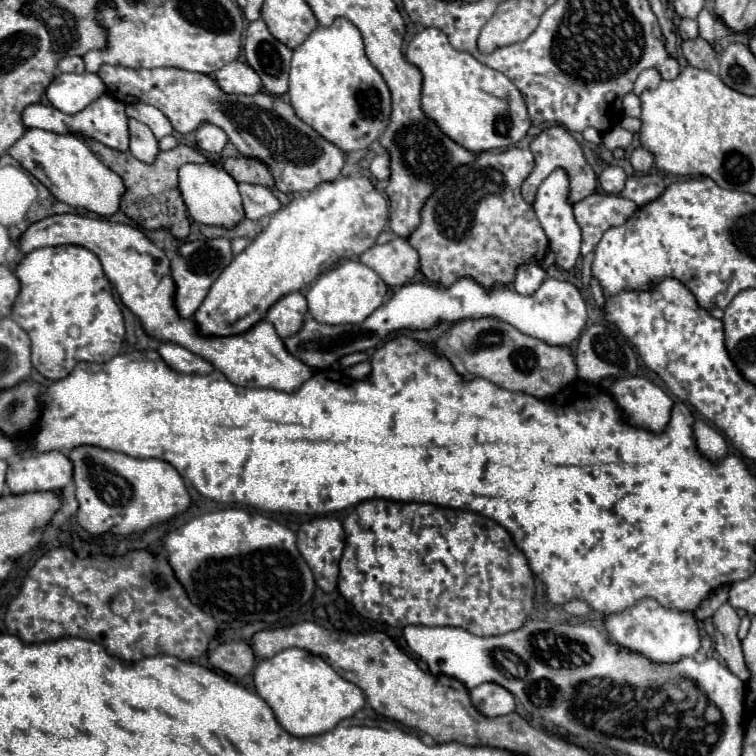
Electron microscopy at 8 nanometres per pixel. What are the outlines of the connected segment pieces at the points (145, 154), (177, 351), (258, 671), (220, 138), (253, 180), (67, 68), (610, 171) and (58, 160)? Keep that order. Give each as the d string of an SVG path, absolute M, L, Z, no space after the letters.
M132 118L128 120L128 130L130 130L128 150L132 152L132 156L136 156L140 162L146 162L146 164L154 162L160 148L158 148L158 140L152 134L152 130L146 124L132 120Z
M162 342L160 348L158 348L158 354L176 372L184 372L184 374L210 374L212 372L212 364L210 362L206 362L204 358L192 354L190 350L182 348L178 344Z
M288 648L272 658L260 660L254 668L254 686L260 698L268 702L276 720L292 736L316 736L332 730L344 718L354 716L364 704L364 692L338 676L320 656L300 648Z
M202 124L196 130L196 140L198 140L198 146L202 150L212 152L212 154L220 154L222 148L226 146L226 142L228 142L228 136L222 128L218 128L214 124Z
M226 158L220 162L220 166L224 170L228 170L228 174L236 180L236 182L250 182L250 184L262 184L272 188L274 186L274 178L270 174L270 170L256 158Z
M66 56L58 64L58 72L84 72L84 62L80 56Z
M606 166L598 176L598 182L606 194L620 194L626 182L626 174L620 166Z
M28 128L24 136L10 146L8 154L18 160L24 170L34 174L34 178L40 180L58 200L76 208L86 208L100 216L112 216L118 212L120 198L124 194L120 176L112 174L112 170L108 170L108 166L104 166L80 138Z

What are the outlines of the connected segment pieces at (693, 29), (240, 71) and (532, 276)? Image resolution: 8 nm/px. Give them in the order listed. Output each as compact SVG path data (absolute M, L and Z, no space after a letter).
M684 18L684 20L680 22L680 26L678 26L678 34L680 34L682 40L696 38L696 36L698 36L698 24L696 24L696 20Z
M240 60L220 68L216 72L216 80L218 86L228 94L256 94L262 90L260 76Z
M524 264L524 266L518 266L512 288L518 294L532 294L542 284L544 278L546 278L546 272L538 264Z

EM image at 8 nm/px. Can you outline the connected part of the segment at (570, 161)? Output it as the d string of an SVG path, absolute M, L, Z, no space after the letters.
M550 126L546 130L542 130L530 144L530 150L536 158L536 166L532 170L532 174L526 178L526 182L522 184L522 196L528 204L534 204L534 198L536 198L536 190L538 186L544 182L544 178L548 174L552 174L556 168L562 168L566 174L568 174L568 180L570 180L570 194L568 194L568 202L570 204L576 204L580 200L584 200L588 194L594 192L596 188L596 174L592 170L592 166L586 162L584 154L582 154L582 148L580 144L576 142L576 138L564 130L562 126Z

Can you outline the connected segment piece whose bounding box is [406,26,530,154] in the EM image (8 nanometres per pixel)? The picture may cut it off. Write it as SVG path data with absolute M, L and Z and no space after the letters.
M430 26L418 32L406 48L406 60L422 72L424 114L462 148L480 154L512 146L526 136L530 118L522 92L502 72L484 66L468 52L452 48L440 28Z

